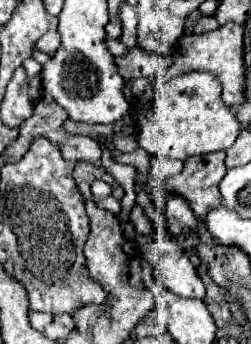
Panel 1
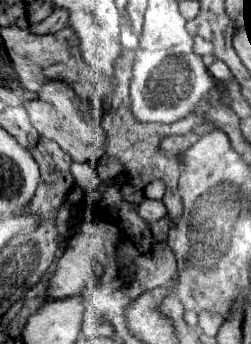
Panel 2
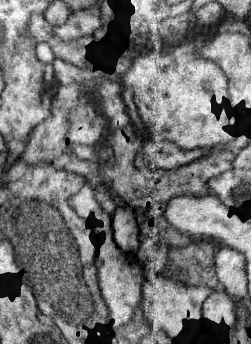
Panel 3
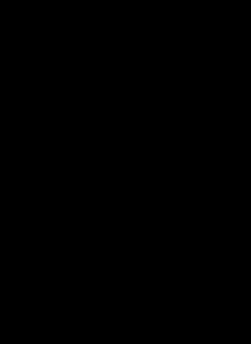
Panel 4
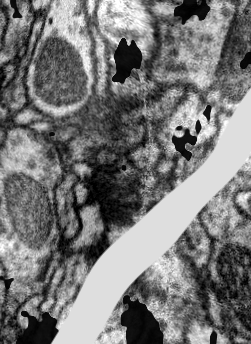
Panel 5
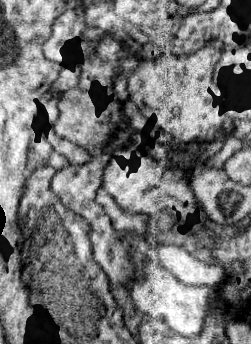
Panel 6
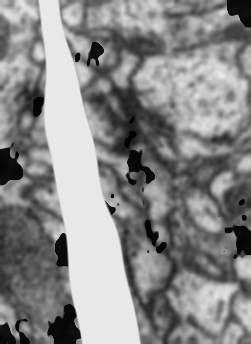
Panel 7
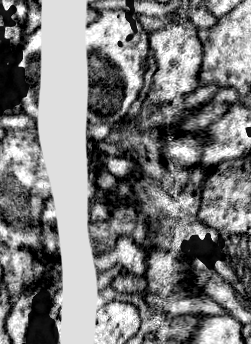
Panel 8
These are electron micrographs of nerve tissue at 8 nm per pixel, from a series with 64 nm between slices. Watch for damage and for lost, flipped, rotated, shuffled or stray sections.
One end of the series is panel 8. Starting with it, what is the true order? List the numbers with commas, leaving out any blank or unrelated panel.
8, 5, 2, 1, 3, 7, 6

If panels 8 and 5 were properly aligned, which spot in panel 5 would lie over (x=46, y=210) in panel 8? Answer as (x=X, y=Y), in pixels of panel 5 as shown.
(x=51, y=203)

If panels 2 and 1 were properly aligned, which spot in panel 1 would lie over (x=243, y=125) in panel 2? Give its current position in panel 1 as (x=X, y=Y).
(x=13, y=127)

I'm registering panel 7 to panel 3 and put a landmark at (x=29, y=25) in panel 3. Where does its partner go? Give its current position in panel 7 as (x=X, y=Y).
(x=24, y=27)

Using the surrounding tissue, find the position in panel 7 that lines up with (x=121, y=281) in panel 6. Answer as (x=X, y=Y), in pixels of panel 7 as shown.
(x=150, y=277)

